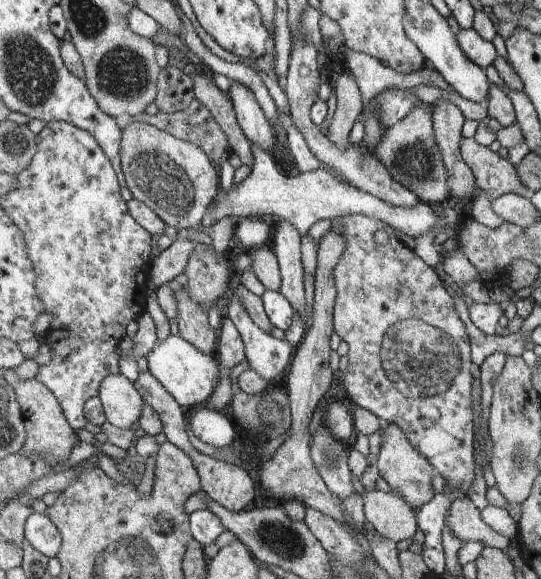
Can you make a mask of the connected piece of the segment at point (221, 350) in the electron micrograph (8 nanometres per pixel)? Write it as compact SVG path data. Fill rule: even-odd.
M225 317L221 322L221 336L219 336L219 344L216 344L216 351L223 368L230 370L246 359L245 347L233 321Z

